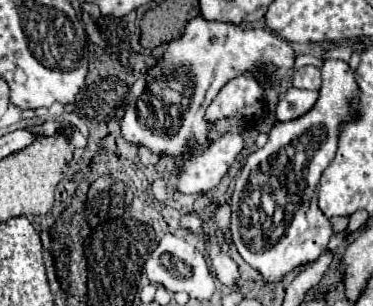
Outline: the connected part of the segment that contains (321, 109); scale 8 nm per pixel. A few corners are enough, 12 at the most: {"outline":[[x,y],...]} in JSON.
{"outline":[[325,61],[315,107],[277,123],[231,195],[233,243],[265,285],[333,237],[317,207],[349,63]]}

